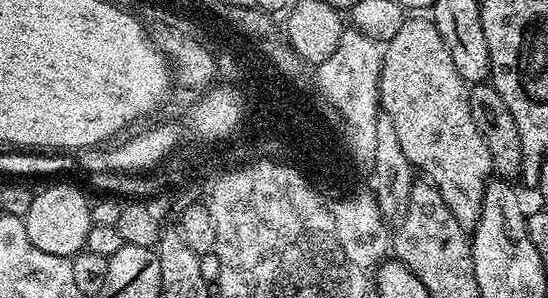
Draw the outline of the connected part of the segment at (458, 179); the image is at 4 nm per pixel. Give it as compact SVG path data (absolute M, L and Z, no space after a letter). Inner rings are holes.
M407 18L400 30L396 30L396 38L385 41L382 73L378 79L381 111L392 118L397 141L407 162L414 170L426 175L423 177L434 185L440 198L444 198L444 206L448 206L452 218L456 218L456 222L460 222L460 226L467 230L473 230L480 222L486 186L494 171L488 143L473 121L470 91L466 81L456 74L456 66L452 66L452 54L448 54L448 46L444 46L444 38L440 38L440 30L436 30L433 19Z

